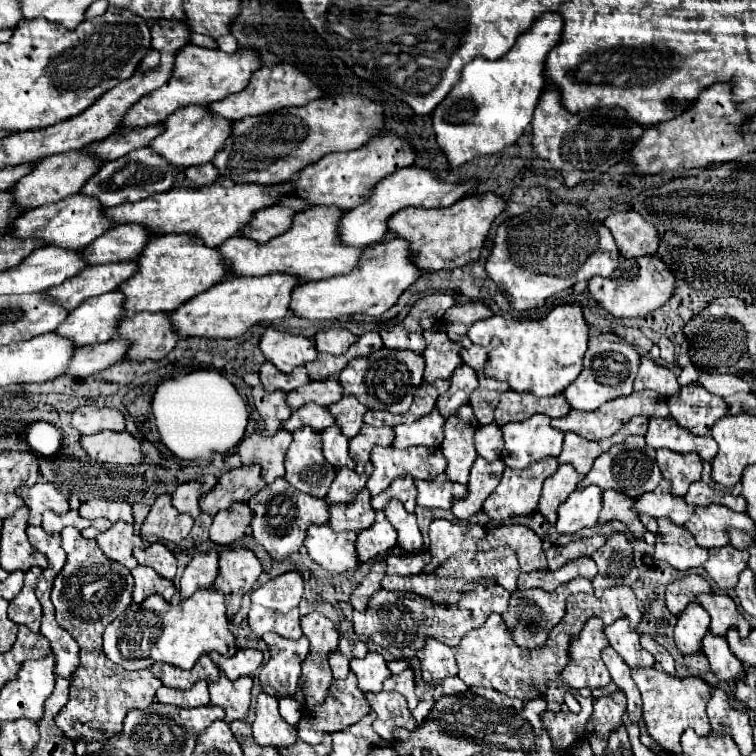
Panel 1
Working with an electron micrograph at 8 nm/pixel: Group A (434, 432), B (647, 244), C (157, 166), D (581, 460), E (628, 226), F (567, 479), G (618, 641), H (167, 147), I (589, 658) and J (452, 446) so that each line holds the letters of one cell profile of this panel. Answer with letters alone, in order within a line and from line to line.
A
B E
C
D
F
G
H
I
J

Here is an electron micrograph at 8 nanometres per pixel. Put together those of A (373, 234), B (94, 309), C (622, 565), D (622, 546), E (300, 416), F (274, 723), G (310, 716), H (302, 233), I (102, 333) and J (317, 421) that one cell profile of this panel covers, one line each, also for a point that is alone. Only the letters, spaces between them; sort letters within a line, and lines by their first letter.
A
B I
C D
E J
F
G
H

